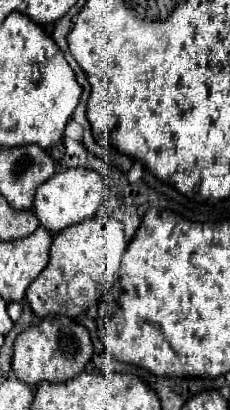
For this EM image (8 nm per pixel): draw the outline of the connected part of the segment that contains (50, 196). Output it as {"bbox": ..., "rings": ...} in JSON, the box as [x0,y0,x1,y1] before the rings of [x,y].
{"bbox":[32,168,108,232],"rings":[[[64,168],[56,172],[52,178],[48,178],[44,184],[40,184],[40,188],[36,190],[32,210],[44,228],[48,228],[50,232],[58,232],[66,226],[92,218],[98,206],[104,202],[106,190],[108,190],[106,180],[98,172],[92,172],[90,168],[68,168],[68,170]]]}

